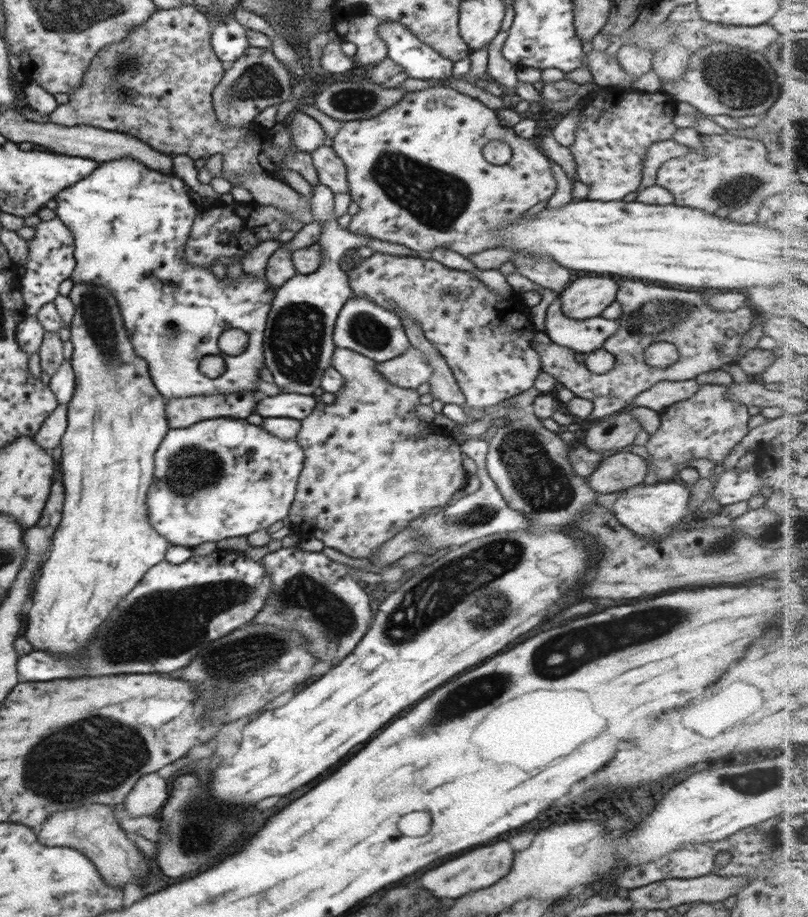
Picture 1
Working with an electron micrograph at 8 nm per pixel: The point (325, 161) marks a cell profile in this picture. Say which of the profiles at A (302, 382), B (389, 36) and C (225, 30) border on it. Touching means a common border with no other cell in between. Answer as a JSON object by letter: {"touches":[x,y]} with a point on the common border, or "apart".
{"A":{"touches":[327,186]},"B":"apart","C":"apart"}

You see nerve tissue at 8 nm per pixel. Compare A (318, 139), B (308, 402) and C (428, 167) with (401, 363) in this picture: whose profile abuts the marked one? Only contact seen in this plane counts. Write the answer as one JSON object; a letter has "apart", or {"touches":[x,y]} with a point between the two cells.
{"A":"apart","B":"apart","C":"apart"}

